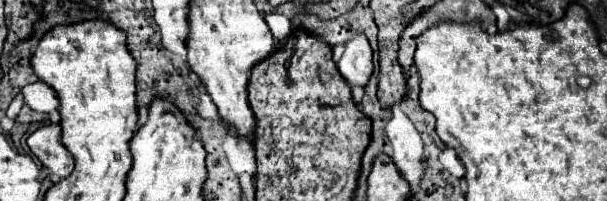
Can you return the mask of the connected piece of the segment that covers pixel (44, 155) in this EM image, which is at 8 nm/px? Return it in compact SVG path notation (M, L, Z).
M45 125L29 135L27 145L31 153L57 177L69 177L73 171L73 155L61 143L61 127Z

